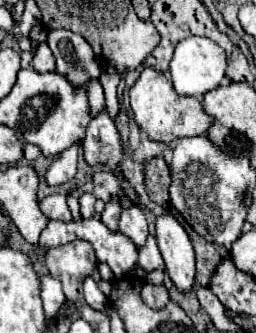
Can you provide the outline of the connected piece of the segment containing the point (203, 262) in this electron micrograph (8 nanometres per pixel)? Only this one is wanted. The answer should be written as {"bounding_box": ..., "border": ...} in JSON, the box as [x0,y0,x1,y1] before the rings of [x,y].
{"bounding_box":[180,220,228,286],"border":[[[180,220],[180,224],[186,228],[190,240],[192,240],[192,246],[194,246],[194,252],[196,252],[196,284],[200,286],[208,286],[212,274],[214,274],[214,268],[228,256],[228,250],[214,244],[214,242],[208,242],[204,240],[202,236],[198,236],[184,220]]]}

